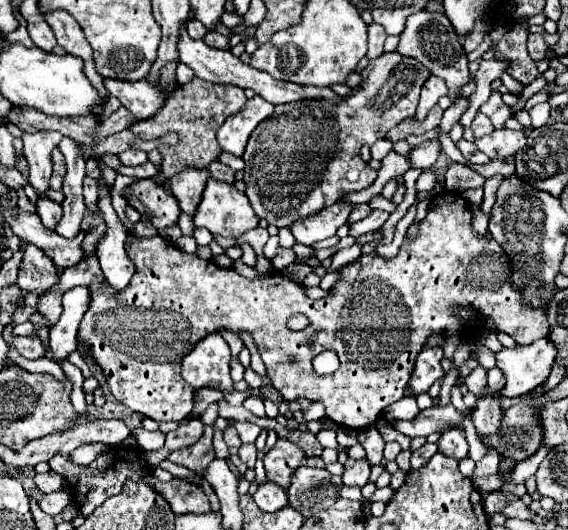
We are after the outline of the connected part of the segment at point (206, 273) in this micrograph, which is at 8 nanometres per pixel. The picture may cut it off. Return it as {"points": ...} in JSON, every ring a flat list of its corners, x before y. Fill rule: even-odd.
{"points":[[444,191,430,201,428,215,420,221,416,237,404,241,396,257,384,259,372,253,344,265,338,271,340,279,330,289,330,295,318,301,308,299,302,287,288,279,288,275,272,273,264,279,248,281,234,269,222,269,214,261,202,261,198,255,184,253,170,239,160,235,150,239,130,235,126,241,126,251,136,265,130,285,122,293,116,293,108,283,90,285,92,303,80,323,78,339,90,349,96,363,100,363,104,369,112,395,128,409,154,421,182,421,192,411,194,387,182,379,180,363,184,355,194,349,200,337,206,337,220,327,236,331,246,329,252,333,266,365,266,375,270,377,272,387,282,393,286,401,294,401,296,397,322,401,328,417,340,427,350,429,362,429,376,423,378,415,390,403,404,397,404,389,414,371,414,361,430,335,466,335,466,339,470,339,474,329,480,329,480,325,456,317,454,309,472,309,484,325,492,323,496,331,508,333,518,345,530,345,542,337,548,337,548,321,544,311,528,305,522,293,512,285,512,267,504,249,490,237,478,237,472,227,470,205,464,197,450,191],[296,313,302,313,310,319,310,327,302,333,294,333,286,327,288,317],[324,349,336,351,340,357,340,369,330,377,314,375,312,367,312,359]]}

